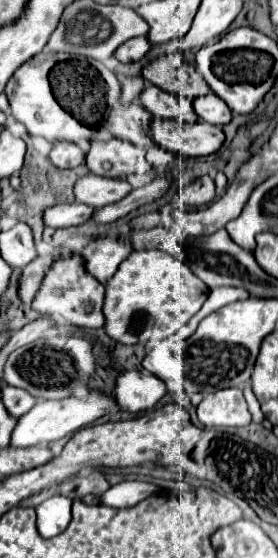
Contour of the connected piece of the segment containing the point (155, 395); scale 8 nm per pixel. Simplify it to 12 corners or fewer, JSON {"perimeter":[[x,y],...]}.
{"perimeter":[[146,371],[116,379],[114,399],[126,413],[152,409],[166,393]]}

